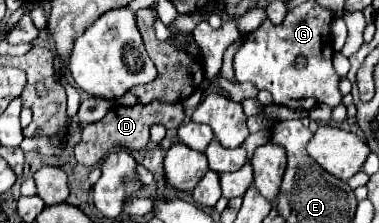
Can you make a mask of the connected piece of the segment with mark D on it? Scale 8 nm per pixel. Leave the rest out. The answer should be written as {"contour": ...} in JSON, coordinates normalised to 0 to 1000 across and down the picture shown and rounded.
{"contour":[[[404,448],[388,475],[356,466],[356,475],[303,475],[293,484],[272,538],[224,556],[214,583],[214,628],[198,655],[198,717],[219,744],[251,744],[261,735],[293,673],[325,664],[340,682],[383,673],[393,646],[393,574],[404,556],[430,556],[435,574],[472,574],[488,538],[488,484],[478,457],[441,466],[430,448]]]}

